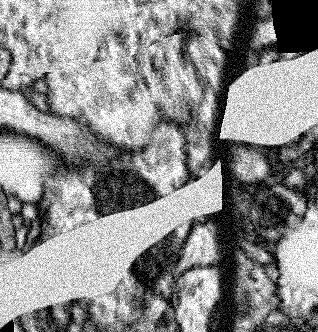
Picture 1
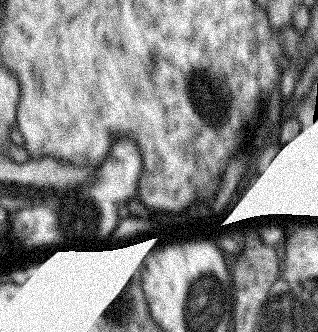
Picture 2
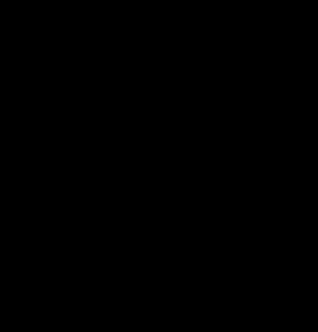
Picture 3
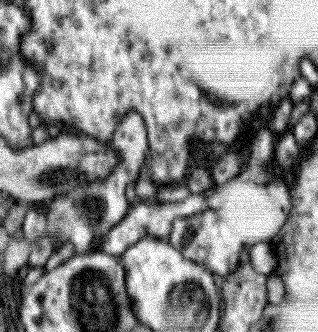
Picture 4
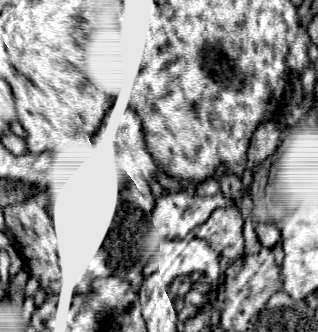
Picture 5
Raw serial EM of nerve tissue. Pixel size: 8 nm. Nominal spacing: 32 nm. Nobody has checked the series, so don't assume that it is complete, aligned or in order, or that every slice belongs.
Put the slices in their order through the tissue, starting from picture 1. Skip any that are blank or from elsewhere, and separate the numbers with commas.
1, 5, 2, 4

